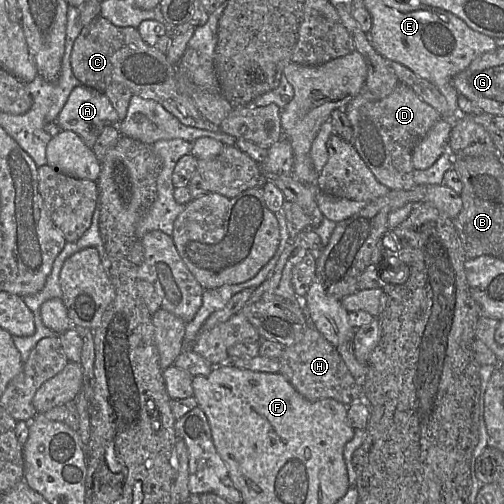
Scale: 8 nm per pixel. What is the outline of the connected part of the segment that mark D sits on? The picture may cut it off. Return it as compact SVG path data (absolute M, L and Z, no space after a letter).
M404 83L383 99L373 98L371 93L361 91L344 108L353 131L350 141L375 178L390 190L411 190L417 184L414 180L414 168L411 163L415 146L426 136L431 127L443 119L436 109L424 102Z

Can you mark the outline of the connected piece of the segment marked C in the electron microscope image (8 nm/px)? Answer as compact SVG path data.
M102 16L96 17L89 25L81 28L81 32L75 39L71 52L71 68L74 76L87 88L103 93L110 86L122 86L132 95L161 104L180 123L186 126L208 131L219 131L219 126L215 126L204 118L193 100L179 91L176 67L169 63L166 54L156 47L148 45L142 39L137 28L117 27Z

